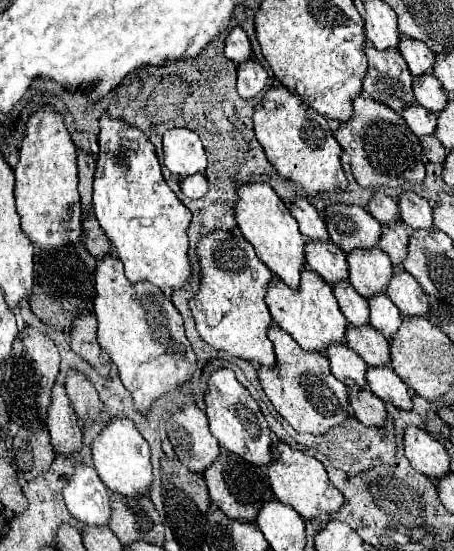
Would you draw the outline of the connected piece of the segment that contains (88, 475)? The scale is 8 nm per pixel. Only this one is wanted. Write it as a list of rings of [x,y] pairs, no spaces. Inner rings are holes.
[[[78,465],[62,491],[70,515],[82,525],[106,527],[112,515],[110,491],[90,465]]]

